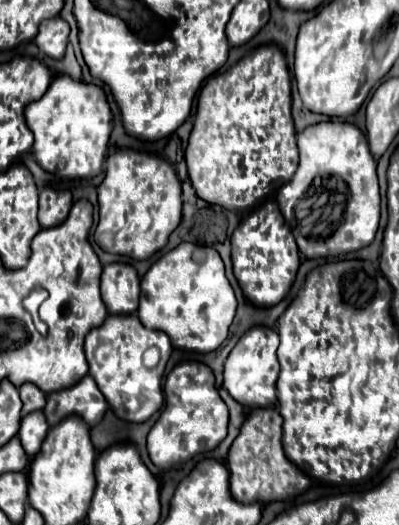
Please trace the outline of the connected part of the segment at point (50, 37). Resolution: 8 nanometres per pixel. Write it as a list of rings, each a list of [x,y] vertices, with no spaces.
[[[57,16],[57,18],[41,22],[35,44],[47,56],[63,58],[65,48],[67,48],[67,36],[69,36],[69,24]]]

